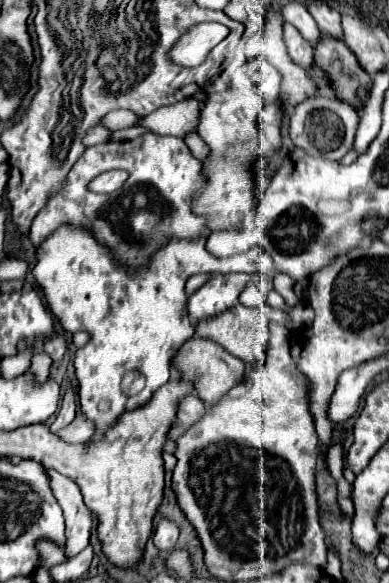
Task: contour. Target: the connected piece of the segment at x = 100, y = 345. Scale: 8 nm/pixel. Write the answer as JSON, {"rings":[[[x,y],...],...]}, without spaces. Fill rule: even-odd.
{"rings":[[[62,224],[56,228],[36,250],[36,266],[32,270],[34,282],[44,294],[48,310],[56,316],[58,324],[66,332],[88,332],[90,340],[84,348],[76,350],[74,358],[74,368],[76,368],[76,378],[80,384],[80,408],[82,416],[94,424],[96,436],[92,440],[102,438],[108,428],[116,424],[116,418],[120,418],[124,412],[142,408],[148,404],[154,396],[154,392],[164,386],[172,378],[172,358],[176,350],[188,340],[188,336],[194,334],[194,328],[188,320],[186,312],[186,280],[194,274],[226,274],[226,272],[258,272],[264,278],[274,274],[272,270],[272,260],[270,256],[254,246],[252,250],[232,256],[232,258],[216,258],[206,250],[206,240],[166,240],[162,248],[158,248],[148,264],[142,264],[140,268],[128,268],[122,266],[114,260],[112,250],[104,246],[102,242],[96,240],[94,230],[86,226],[72,226],[72,224]],[[136,370],[146,376],[146,386],[140,394],[136,396],[124,396],[120,390],[120,380],[126,372]]]}

